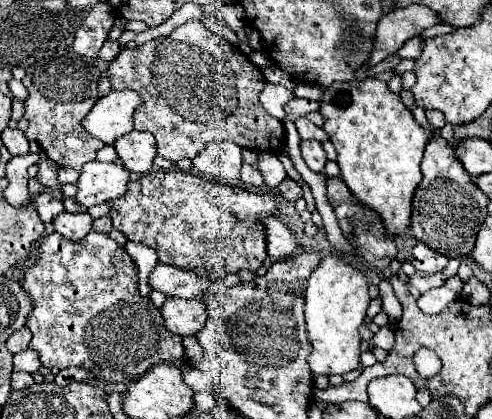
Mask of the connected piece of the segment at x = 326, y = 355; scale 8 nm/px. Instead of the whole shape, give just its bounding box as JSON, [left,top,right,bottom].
[306,253,370,375]

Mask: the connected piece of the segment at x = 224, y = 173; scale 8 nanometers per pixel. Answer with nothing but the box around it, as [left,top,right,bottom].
[192,141,245,188]

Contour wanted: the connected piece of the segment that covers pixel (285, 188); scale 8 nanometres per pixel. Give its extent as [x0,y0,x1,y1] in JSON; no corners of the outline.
[276,177,302,201]

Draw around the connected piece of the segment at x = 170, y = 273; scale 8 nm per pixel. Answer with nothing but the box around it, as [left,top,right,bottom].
[148,263,210,299]

